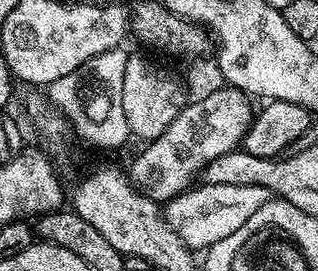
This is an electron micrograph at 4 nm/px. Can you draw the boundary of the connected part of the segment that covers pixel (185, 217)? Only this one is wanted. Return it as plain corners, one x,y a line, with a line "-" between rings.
201,183
171,198
164,206
163,212
165,221
175,231
175,235
183,239
187,248
204,251
219,243
219,239
231,235
231,231
239,231
239,227
243,227
243,223
247,223
247,219
251,219
251,215
255,215
255,211
259,211
259,207
263,207
263,203
267,203
270,199
271,194
267,187

